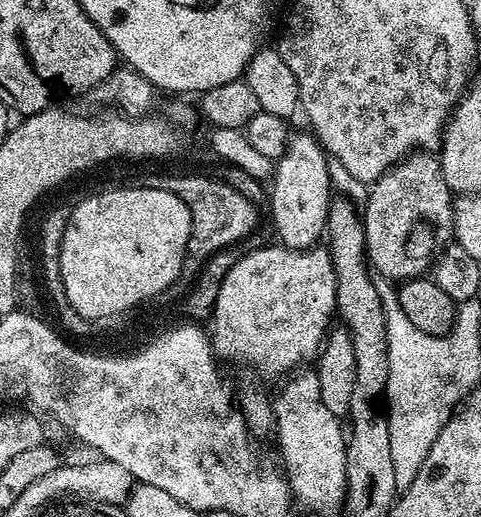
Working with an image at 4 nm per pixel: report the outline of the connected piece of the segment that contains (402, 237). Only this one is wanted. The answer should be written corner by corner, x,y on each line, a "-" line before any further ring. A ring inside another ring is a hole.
412,152
370,183
369,190
371,195
367,203
361,206
361,217
370,265
378,275
392,282
422,277
436,261
443,248
442,244
452,237
455,220
453,195
449,184
445,184
438,157
431,152

